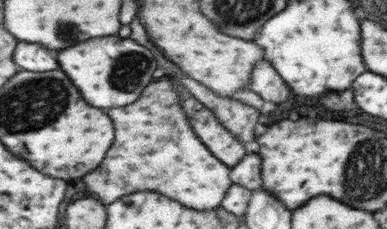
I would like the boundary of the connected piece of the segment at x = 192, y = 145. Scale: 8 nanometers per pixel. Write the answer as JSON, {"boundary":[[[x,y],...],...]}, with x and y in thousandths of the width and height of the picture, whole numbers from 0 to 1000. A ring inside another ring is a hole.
{"boundary":[[[421,328],[375,389],[375,424],[354,459],[323,476],[282,476],[282,520],[302,546],[302,616],[271,668],[251,747],[214,773],[220,852],[251,878],[287,886],[313,852],[344,834],[406,834],[426,860],[468,878],[488,913],[561,913],[602,808],[597,729],[561,703],[530,633],[494,572],[499,537],[473,476],[468,397],[447,362],[442,328]]]}

